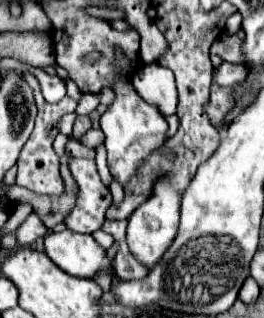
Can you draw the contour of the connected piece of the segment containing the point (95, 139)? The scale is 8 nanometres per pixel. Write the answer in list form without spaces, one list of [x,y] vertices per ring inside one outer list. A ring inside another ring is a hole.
[[[91,128],[82,136],[80,139],[80,142],[84,144],[86,147],[90,149],[96,149],[99,147],[102,143],[104,143],[105,136],[101,129],[93,129]]]

